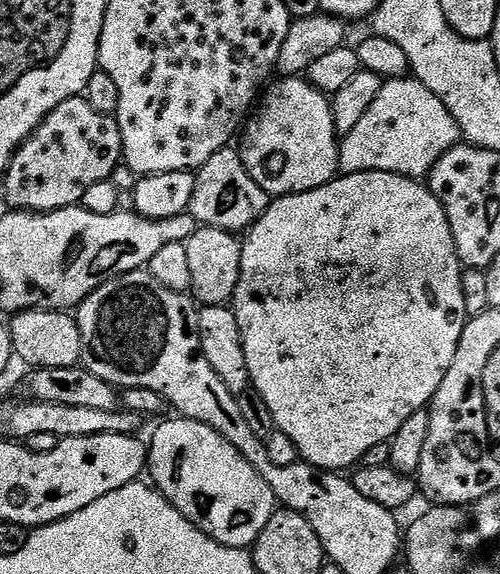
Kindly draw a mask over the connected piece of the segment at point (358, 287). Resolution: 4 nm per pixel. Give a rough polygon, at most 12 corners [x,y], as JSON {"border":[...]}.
{"border":[[389,172],[243,237],[251,387],[303,463],[431,405],[470,319],[442,202]]}

